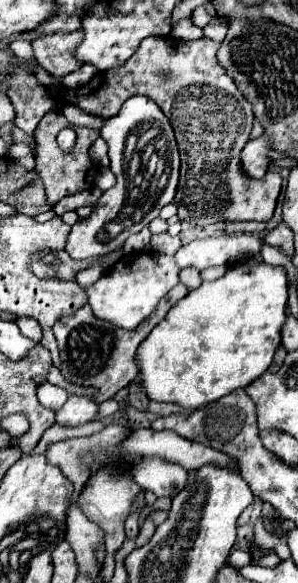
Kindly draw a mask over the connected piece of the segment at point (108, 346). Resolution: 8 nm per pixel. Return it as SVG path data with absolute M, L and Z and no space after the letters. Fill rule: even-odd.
M179 282L159 302L157 310L133 330L123 330L123 328L117 328L115 324L111 324L107 320L97 318L93 314L91 306L87 306L87 304L83 308L79 308L75 314L63 316L55 324L55 338L57 338L57 344L59 344L61 358L63 358L61 374L73 384L95 386L99 390L99 394L93 398L95 402L103 402L103 400L113 398L121 388L125 388L139 374L139 368L137 368L137 362L135 362L139 344L149 336L153 326L165 318L165 314L171 310L171 306L177 300L181 300L183 296L187 296L187 292L189 292L187 286Z

